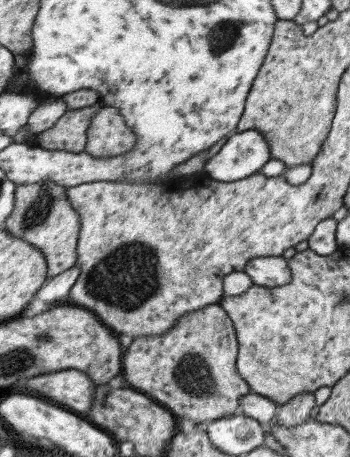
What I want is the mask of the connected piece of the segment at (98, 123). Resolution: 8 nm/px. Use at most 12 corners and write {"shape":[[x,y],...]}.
{"shape":[[103,104],[84,151],[99,159],[131,151],[137,136],[120,110]]}

